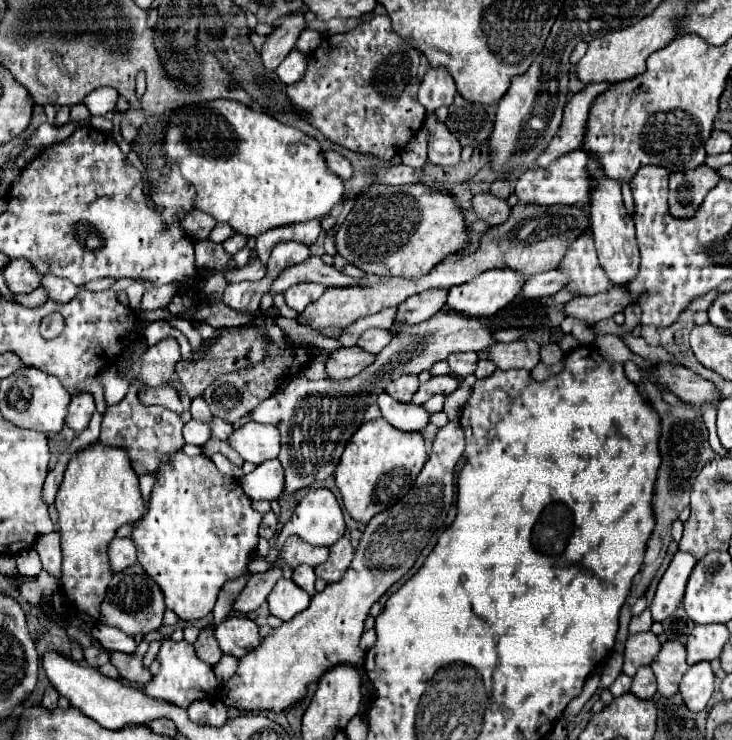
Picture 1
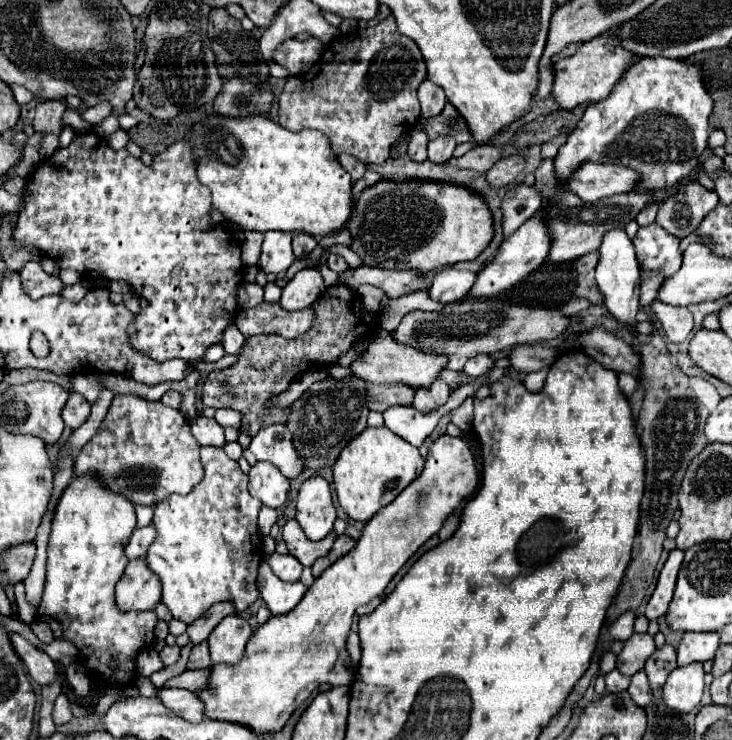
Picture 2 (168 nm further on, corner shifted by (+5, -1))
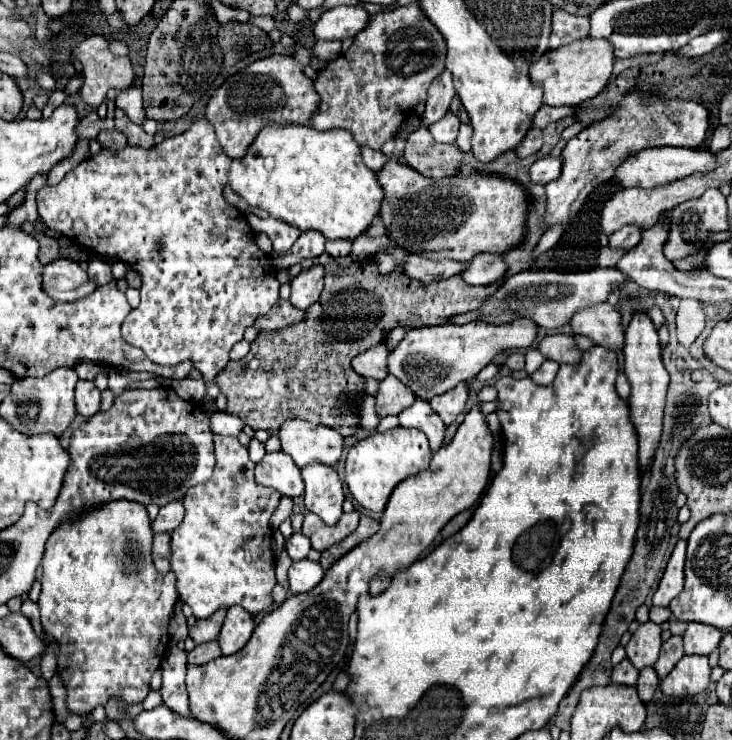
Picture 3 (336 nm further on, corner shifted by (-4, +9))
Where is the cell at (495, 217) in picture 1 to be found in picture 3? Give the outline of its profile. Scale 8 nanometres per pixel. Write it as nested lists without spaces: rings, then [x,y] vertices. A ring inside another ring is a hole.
[[[542,157],[530,167],[530,177],[534,183],[550,183],[560,175],[562,169],[562,157]]]

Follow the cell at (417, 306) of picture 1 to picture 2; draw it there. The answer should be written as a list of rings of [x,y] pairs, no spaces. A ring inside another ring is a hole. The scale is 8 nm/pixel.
[[[441,269],[437,273],[437,277],[433,279],[429,297],[441,305],[455,303],[467,295],[467,291],[471,289],[471,283],[475,283],[475,273],[471,273],[471,271]]]

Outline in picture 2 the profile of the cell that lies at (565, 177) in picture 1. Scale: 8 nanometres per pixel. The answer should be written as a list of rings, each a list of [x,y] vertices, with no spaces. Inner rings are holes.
[[[587,161],[571,173],[565,187],[585,203],[595,203],[599,199],[631,191],[639,179],[641,175],[627,167]]]

